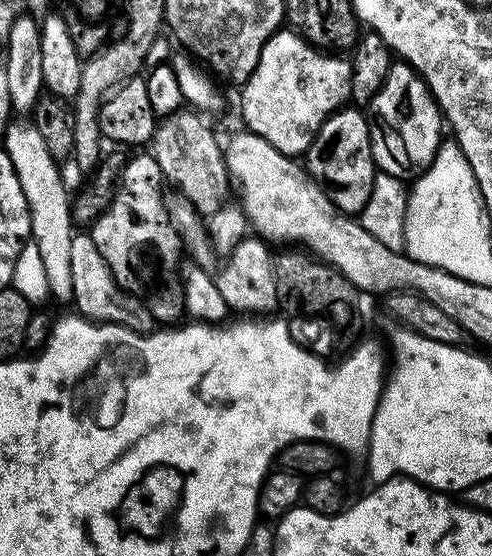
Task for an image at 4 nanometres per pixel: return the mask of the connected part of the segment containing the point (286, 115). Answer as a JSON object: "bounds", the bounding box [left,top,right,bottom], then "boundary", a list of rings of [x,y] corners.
{"bounds":[241,31,350,158],"boundary":[[[295,31],[272,34],[264,43],[264,51],[260,51],[260,63],[256,63],[256,71],[252,71],[252,75],[241,86],[245,128],[263,137],[285,157],[301,158],[314,142],[322,124],[350,101],[350,61],[342,58],[342,55],[329,55],[329,52],[311,45]]]}

